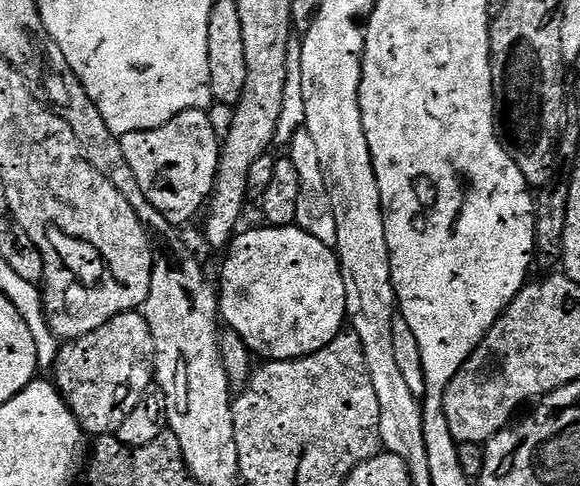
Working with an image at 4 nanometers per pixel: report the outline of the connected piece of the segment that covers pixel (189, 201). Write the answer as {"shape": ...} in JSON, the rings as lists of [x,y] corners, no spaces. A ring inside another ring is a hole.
{"shape":[[[188,110],[162,126],[120,135],[123,156],[143,188],[143,196],[174,227],[189,222],[202,213],[208,203],[221,159],[219,130],[213,127],[210,115],[203,110]]]}

